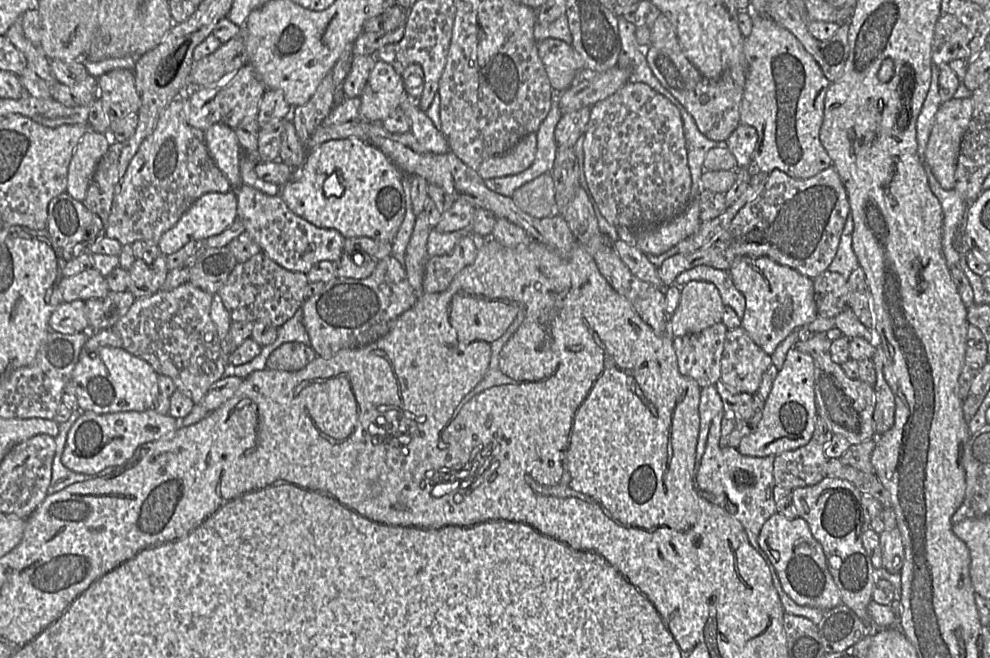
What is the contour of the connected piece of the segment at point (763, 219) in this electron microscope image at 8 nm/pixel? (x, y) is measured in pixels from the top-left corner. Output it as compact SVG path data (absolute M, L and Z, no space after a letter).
M833 166L808 179L795 179L773 170L762 191L738 211L719 239L694 252L664 260L658 267L658 276L667 288L681 273L697 266L728 271L739 257L767 257L814 279L833 261L850 213L847 191Z

